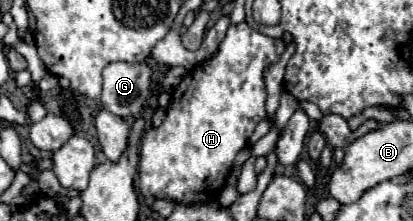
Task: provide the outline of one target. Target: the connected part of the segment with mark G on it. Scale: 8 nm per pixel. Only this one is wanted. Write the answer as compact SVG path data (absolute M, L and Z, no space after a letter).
M110 63L104 69L102 105L118 117L138 117L152 93L152 77L146 63Z

